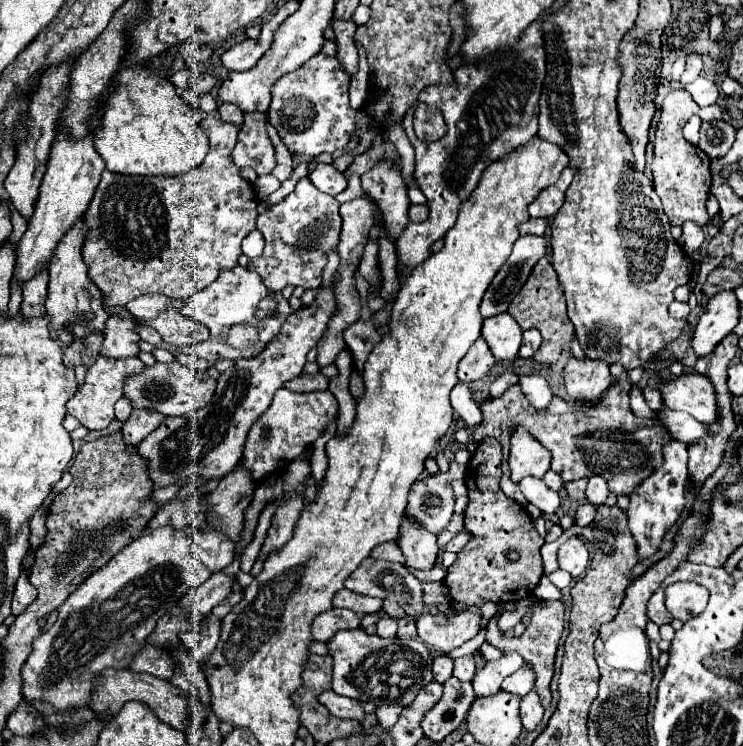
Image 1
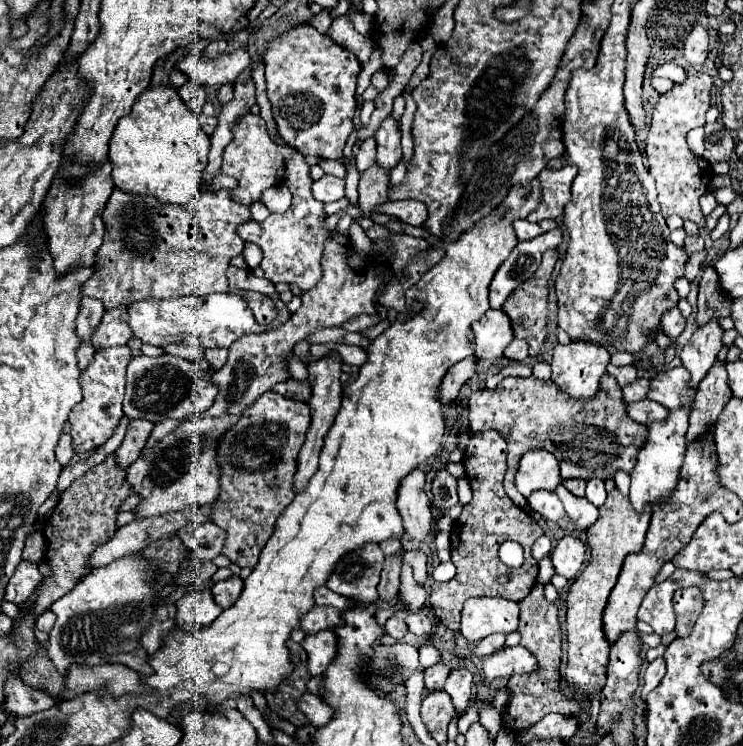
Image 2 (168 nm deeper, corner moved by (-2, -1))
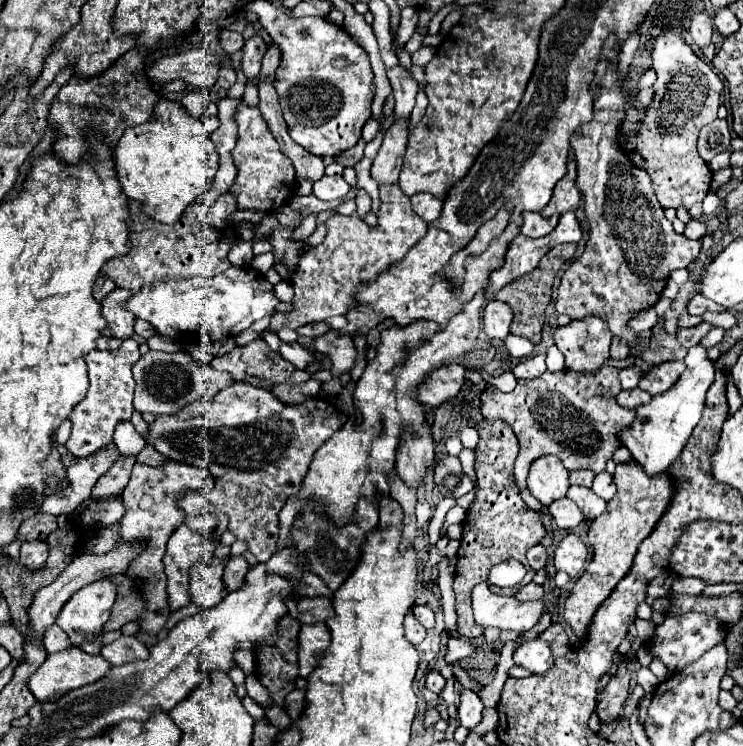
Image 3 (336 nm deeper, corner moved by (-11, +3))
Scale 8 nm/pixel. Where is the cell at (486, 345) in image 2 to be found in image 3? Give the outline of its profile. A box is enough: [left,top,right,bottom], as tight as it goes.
[484,301,512,341]

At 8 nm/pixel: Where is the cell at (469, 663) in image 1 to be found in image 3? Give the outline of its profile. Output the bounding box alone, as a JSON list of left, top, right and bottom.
[458,689,482,730]

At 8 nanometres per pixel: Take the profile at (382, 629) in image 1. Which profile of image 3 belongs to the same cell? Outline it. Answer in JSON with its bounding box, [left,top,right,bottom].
[404,613,426,645]

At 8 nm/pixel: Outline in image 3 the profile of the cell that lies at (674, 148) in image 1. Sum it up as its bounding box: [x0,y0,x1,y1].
[636,31,724,219]

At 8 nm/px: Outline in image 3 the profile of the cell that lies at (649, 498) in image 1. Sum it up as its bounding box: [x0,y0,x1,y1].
[618,345,714,477]

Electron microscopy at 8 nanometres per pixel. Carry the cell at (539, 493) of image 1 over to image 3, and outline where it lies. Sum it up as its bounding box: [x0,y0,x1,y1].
[548,497,586,531]

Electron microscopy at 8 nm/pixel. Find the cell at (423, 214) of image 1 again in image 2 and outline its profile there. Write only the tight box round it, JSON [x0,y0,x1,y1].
[377,199,427,227]

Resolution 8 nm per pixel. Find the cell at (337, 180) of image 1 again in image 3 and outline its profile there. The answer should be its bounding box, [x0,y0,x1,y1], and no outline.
[312,175,350,201]

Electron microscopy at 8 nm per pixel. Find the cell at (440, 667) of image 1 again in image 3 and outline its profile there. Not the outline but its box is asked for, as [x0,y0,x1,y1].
[426,671,446,695]

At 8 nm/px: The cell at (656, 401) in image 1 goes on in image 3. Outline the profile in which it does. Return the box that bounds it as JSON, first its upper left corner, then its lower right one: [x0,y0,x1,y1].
[620,365,642,389]

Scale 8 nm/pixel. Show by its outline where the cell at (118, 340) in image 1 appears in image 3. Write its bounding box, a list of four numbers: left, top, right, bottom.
[102,289,134,339]

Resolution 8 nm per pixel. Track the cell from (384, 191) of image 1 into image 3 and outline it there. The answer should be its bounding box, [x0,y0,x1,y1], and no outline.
[386,65,418,119]

